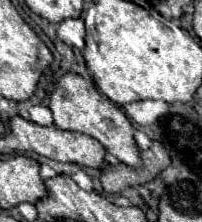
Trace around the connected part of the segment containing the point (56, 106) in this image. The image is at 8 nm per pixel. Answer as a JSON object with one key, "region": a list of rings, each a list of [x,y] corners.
{"region":[[[76,73],[64,75],[56,83],[56,89],[50,97],[50,111],[54,115],[54,123],[58,129],[90,135],[90,137],[98,139],[104,145],[104,149],[108,153],[116,155],[122,163],[126,163],[130,167],[142,167],[142,159],[140,159],[140,151],[134,141],[134,127],[132,127],[130,119],[124,115],[124,111],[120,107],[116,107],[110,99],[106,99],[102,93],[98,93],[98,89],[92,83],[88,83],[84,77],[76,75]]]}

